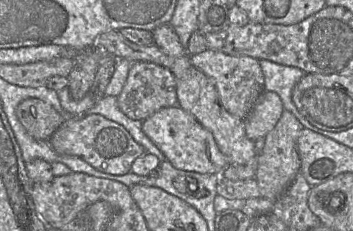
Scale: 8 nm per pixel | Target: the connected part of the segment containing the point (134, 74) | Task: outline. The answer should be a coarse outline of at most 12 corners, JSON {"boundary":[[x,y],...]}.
{"boundary":[[133,62],[117,103],[143,121],[177,104],[175,78]]}

